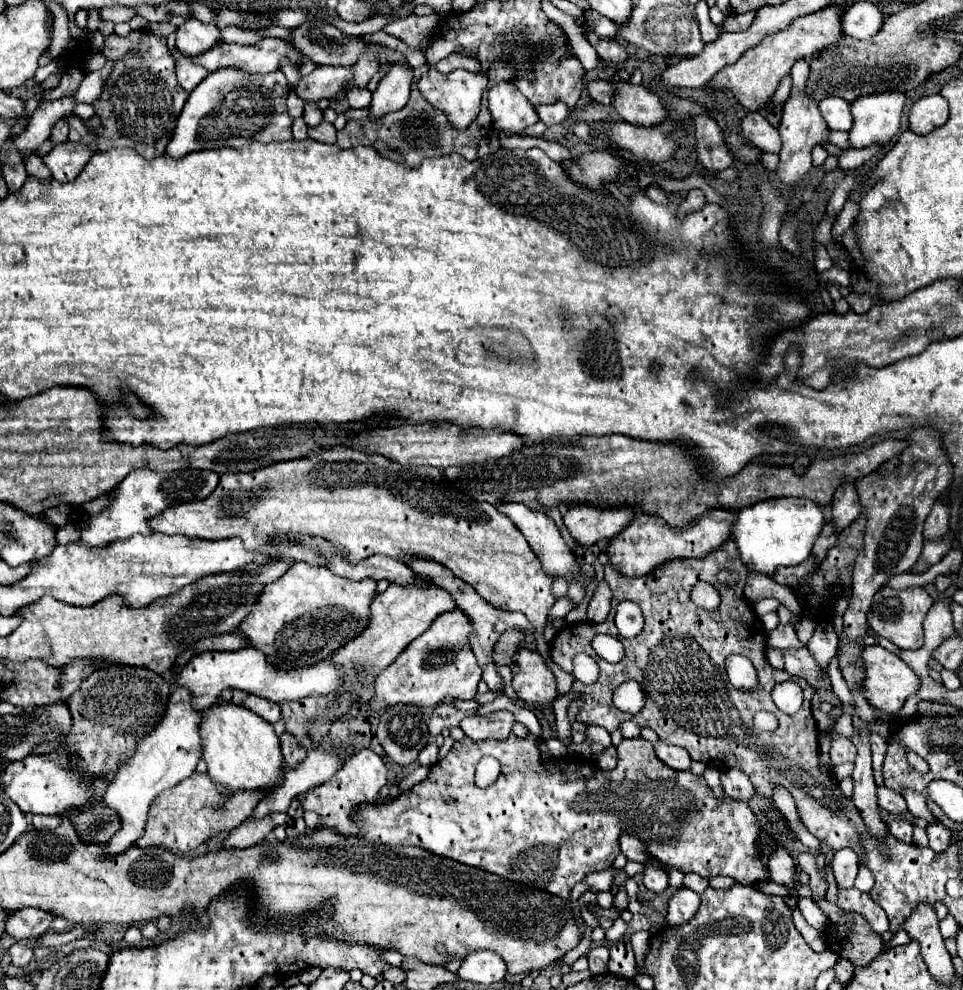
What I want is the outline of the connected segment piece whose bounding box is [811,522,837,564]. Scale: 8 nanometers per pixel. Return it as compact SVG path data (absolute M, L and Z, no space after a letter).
M829 522L829 524L825 524L825 526L823 526L823 530L821 530L819 538L817 538L817 540L815 540L815 544L813 544L813 552L811 552L811 556L815 558L815 562L817 562L817 564L825 558L827 550L835 544L835 540L837 540L837 534L835 534L835 530L833 530L833 522Z

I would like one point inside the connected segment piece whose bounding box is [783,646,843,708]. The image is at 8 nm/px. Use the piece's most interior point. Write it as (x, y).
(800, 661)

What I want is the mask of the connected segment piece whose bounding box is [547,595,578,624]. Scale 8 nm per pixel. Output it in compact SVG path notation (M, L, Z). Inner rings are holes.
M567 595L560 598L551 608L547 619L547 624L552 624L556 618L564 618L566 614L568 614L571 610L576 609L577 607L577 605L571 602Z

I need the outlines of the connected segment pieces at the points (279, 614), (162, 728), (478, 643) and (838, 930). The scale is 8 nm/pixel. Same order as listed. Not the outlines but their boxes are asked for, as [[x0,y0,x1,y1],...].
[[239,562,375,668],[103,688,203,856],[407,556,535,694],[825,912,885,968]]

